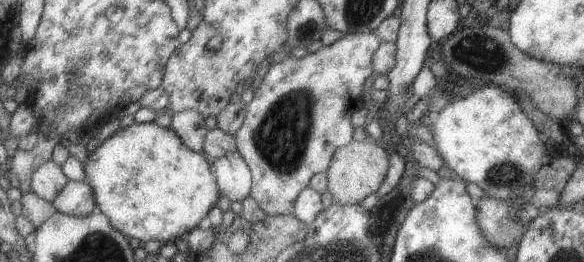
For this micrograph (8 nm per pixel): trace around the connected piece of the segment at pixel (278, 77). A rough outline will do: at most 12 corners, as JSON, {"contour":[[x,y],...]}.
{"contour":[[373,32],[288,55],[233,134],[266,216],[353,141]]}

